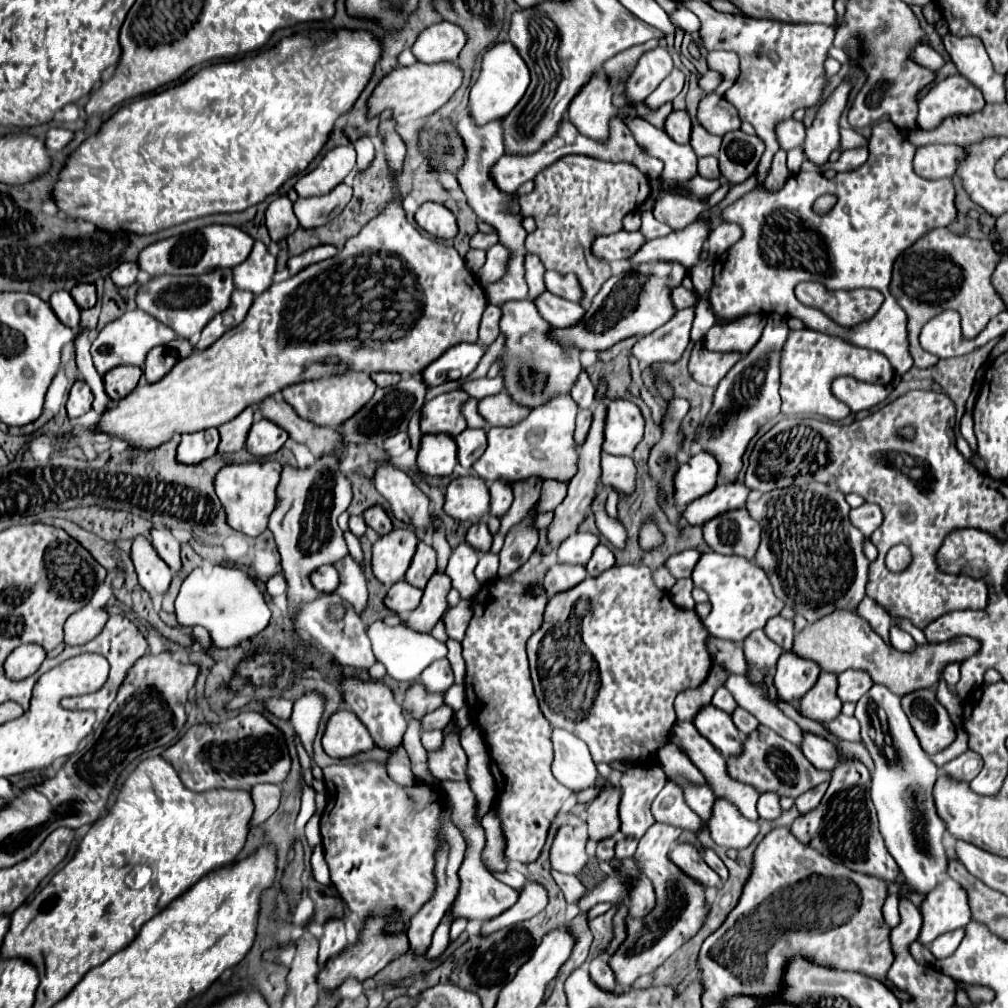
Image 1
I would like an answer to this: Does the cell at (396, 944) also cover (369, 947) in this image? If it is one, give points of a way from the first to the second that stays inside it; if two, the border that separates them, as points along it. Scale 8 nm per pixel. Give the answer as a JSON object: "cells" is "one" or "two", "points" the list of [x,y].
{"cells":"one","points":[[382,942]]}

